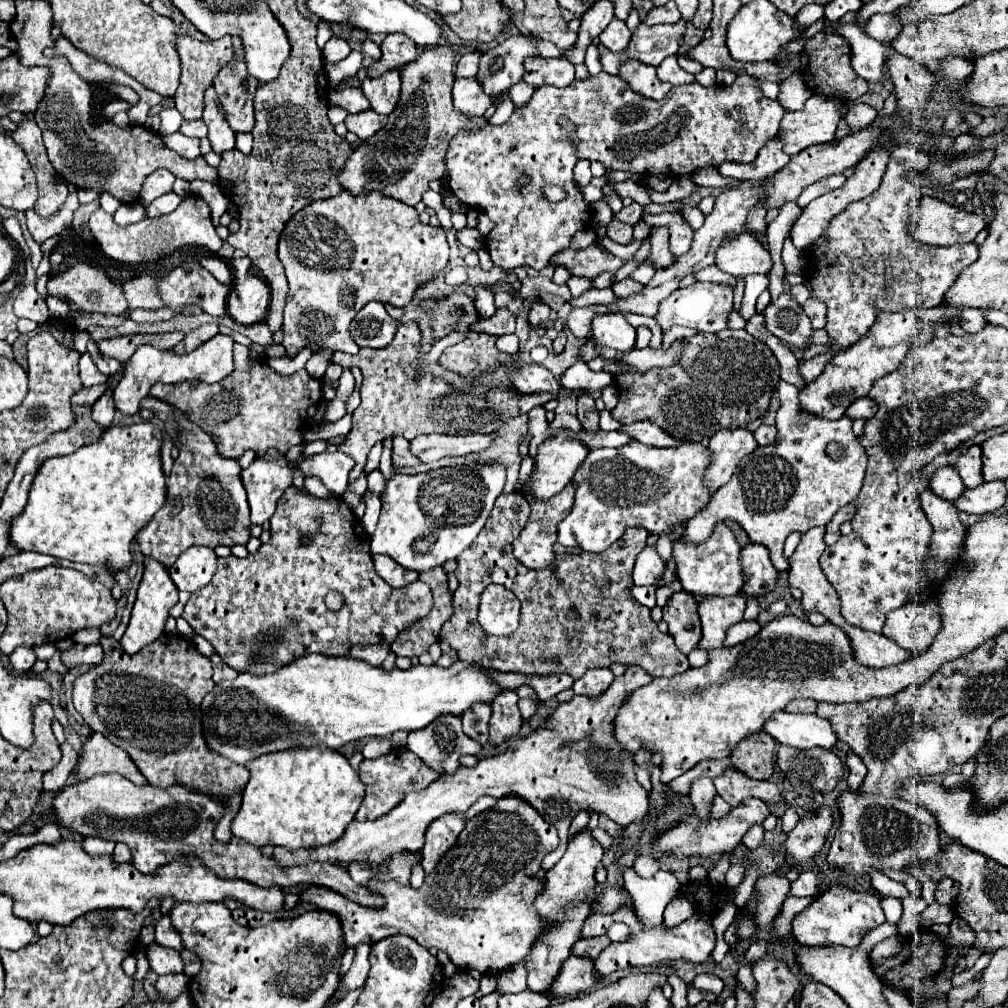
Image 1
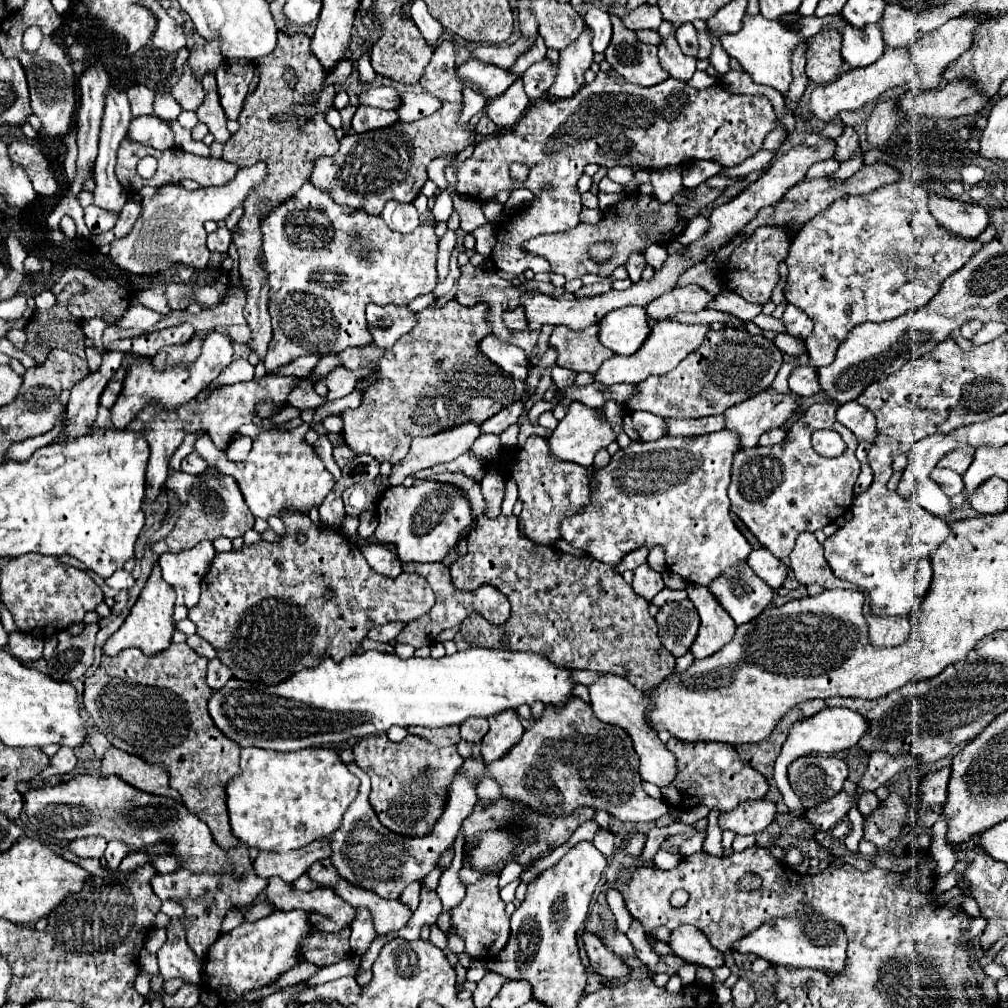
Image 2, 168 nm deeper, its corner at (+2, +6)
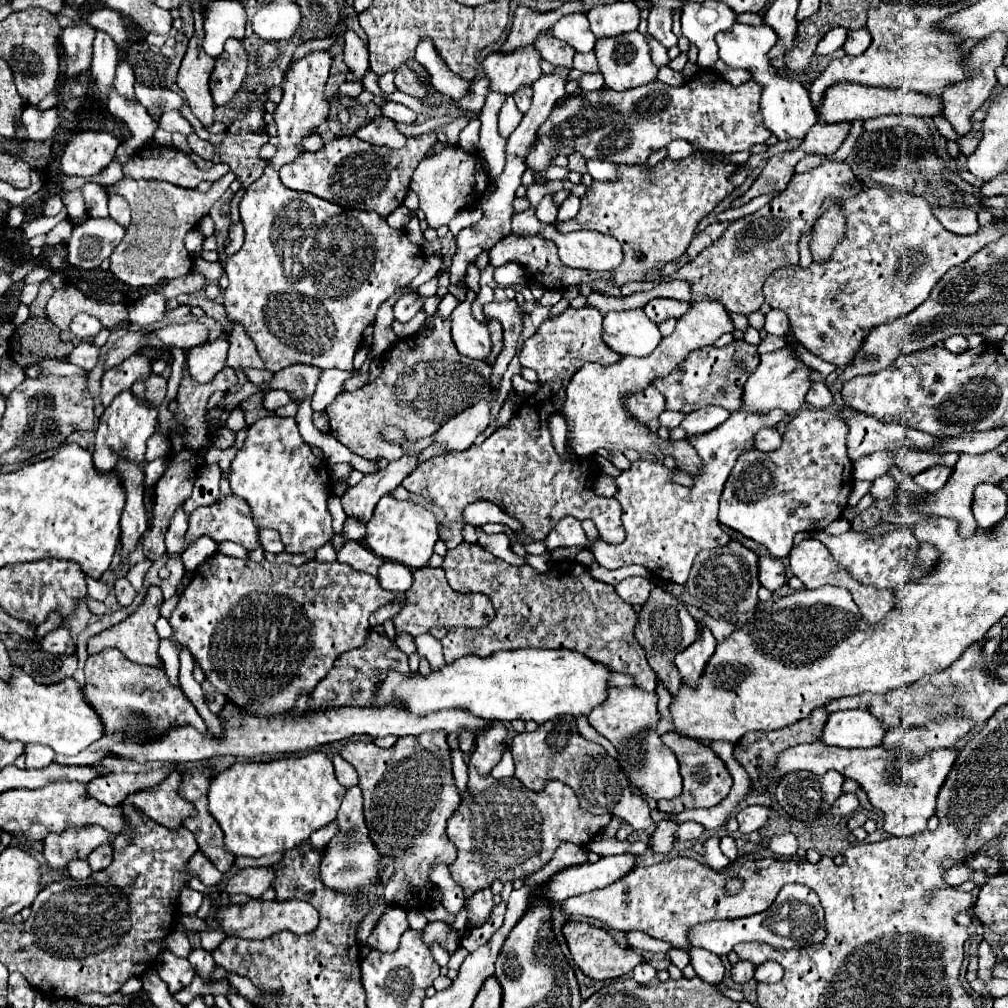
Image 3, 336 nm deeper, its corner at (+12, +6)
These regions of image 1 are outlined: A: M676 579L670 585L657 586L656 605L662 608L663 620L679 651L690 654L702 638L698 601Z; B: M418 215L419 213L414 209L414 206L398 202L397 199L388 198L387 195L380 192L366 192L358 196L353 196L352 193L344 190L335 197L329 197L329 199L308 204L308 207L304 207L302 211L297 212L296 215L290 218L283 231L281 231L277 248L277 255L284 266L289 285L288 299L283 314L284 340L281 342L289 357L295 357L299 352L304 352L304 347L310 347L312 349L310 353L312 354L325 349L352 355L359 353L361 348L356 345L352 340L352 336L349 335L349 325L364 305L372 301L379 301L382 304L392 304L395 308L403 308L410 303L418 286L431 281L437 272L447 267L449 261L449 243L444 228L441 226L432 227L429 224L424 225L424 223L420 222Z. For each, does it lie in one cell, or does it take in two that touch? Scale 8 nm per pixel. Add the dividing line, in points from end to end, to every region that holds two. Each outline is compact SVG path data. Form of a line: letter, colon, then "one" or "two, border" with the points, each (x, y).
A: two, border (682, 589), (678, 590), (662, 608)
B: one

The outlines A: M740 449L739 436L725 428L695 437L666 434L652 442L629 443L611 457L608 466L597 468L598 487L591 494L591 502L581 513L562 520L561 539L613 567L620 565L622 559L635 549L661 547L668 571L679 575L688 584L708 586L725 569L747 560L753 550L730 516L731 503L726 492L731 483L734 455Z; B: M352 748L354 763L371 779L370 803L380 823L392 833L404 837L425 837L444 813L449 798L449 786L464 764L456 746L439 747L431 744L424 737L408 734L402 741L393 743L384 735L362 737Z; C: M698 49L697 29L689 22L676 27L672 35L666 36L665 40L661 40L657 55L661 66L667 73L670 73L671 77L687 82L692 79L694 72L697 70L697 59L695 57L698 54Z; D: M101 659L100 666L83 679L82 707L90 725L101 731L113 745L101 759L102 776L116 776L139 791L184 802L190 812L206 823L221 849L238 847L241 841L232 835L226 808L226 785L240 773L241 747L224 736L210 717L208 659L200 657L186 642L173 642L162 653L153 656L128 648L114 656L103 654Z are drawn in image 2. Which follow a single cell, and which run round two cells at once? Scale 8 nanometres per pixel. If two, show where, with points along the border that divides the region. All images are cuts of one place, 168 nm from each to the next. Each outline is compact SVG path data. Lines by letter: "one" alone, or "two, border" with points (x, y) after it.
A: one
B: one
C: two, border (673, 34), (679, 48), (686, 54), (694, 57)
D: two, border (112, 746), (136, 754), (150, 763), (159, 762), (168, 774), (168, 783), (183, 801)

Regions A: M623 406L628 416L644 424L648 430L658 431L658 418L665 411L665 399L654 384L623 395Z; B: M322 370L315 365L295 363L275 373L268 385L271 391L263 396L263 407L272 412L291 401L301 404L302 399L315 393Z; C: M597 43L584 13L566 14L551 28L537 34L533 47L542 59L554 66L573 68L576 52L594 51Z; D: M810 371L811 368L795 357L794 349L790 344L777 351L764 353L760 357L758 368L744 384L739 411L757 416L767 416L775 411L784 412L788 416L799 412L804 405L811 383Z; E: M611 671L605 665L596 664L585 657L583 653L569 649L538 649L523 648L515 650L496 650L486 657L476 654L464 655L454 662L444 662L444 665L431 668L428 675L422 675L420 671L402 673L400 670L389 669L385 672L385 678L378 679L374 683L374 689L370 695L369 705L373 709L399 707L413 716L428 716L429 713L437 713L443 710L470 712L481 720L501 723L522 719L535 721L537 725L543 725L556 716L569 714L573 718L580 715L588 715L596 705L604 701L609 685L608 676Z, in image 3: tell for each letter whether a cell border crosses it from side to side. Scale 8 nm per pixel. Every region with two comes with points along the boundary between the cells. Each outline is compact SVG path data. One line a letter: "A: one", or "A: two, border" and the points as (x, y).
A: one
B: two, border (271, 390), (276, 388), (286, 390), (293, 400)
C: two, border (551, 27), (550, 31), (557, 38), (564, 40), (576, 51)
D: one
E: one

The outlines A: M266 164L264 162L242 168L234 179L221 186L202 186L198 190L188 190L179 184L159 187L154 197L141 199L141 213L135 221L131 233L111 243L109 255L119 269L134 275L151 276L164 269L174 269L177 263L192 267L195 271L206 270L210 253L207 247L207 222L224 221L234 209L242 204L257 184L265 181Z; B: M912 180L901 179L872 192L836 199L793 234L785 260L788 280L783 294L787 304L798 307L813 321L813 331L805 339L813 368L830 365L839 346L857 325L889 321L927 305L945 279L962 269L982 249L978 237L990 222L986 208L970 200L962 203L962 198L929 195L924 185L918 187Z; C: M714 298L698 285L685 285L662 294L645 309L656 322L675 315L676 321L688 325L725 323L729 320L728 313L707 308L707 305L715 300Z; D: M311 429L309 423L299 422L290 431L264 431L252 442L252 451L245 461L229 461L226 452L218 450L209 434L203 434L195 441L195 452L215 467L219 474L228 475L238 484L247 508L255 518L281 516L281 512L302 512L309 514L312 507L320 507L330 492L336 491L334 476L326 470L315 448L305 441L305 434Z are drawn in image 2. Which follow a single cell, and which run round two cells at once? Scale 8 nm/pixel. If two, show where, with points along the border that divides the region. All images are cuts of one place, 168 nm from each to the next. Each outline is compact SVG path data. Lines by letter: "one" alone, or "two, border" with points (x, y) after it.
A: one
B: two, border (930, 195), (927, 203), (928, 210), (943, 227), (959, 236), (977, 239)
C: two, border (706, 308), (697, 312), (682, 310), (676, 315)
D: one

